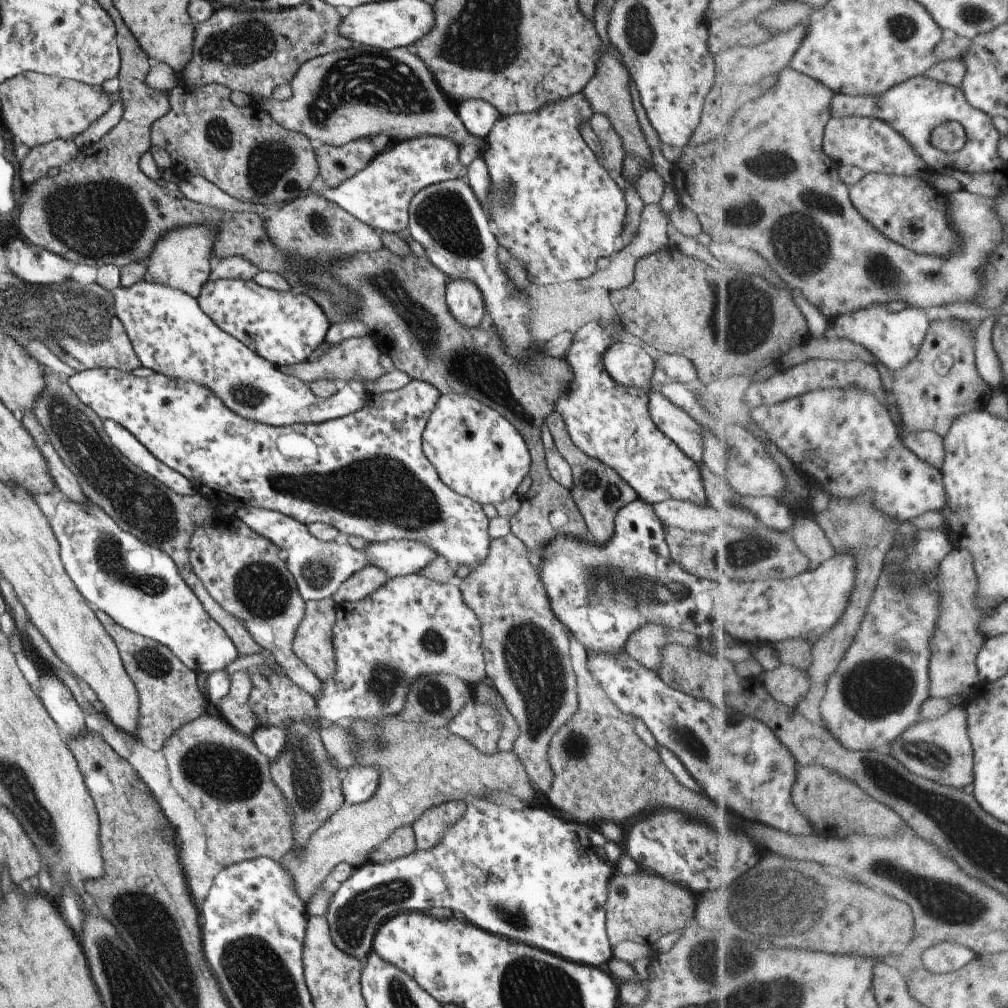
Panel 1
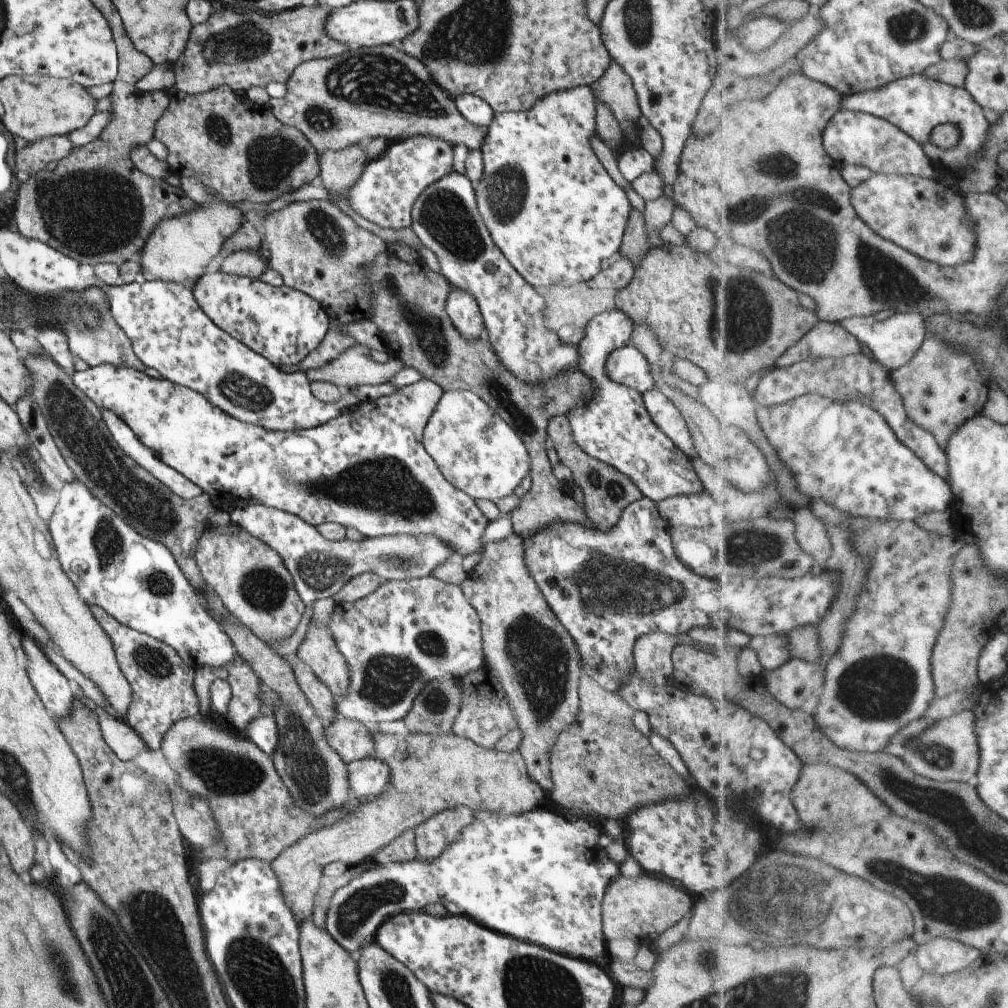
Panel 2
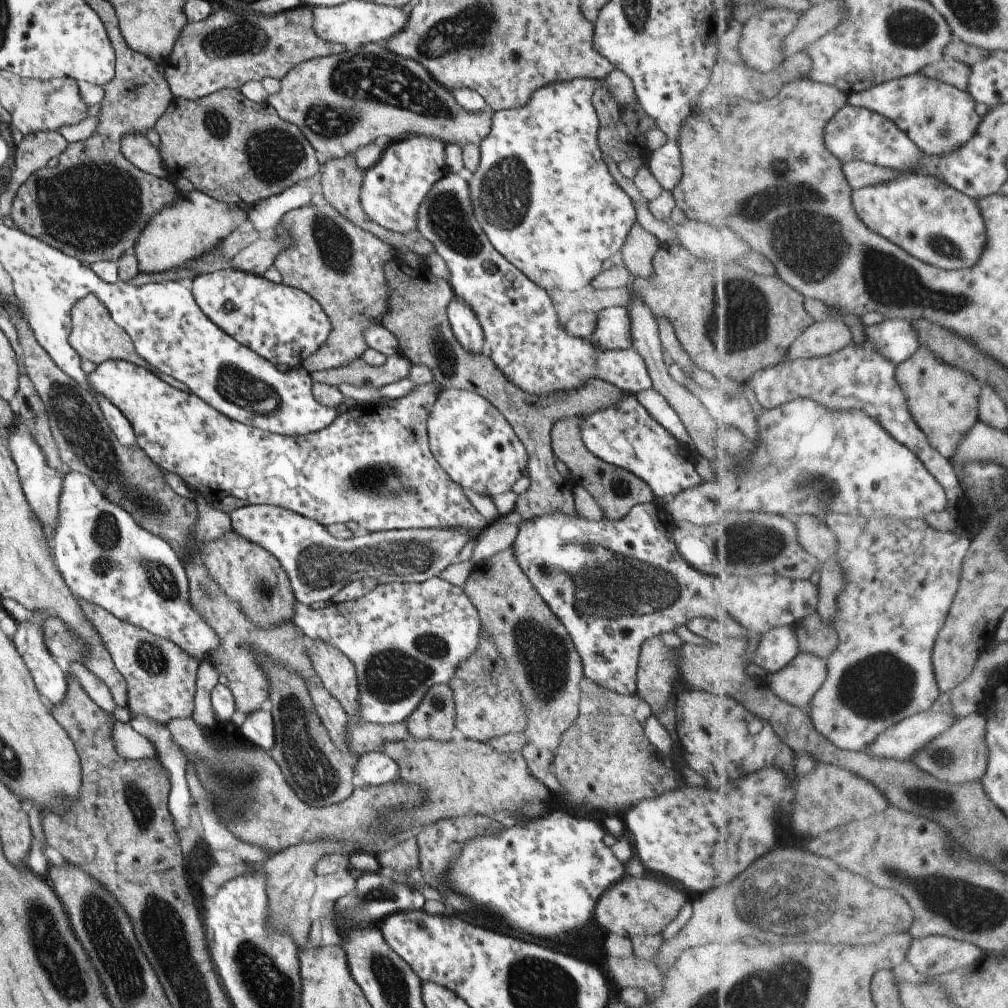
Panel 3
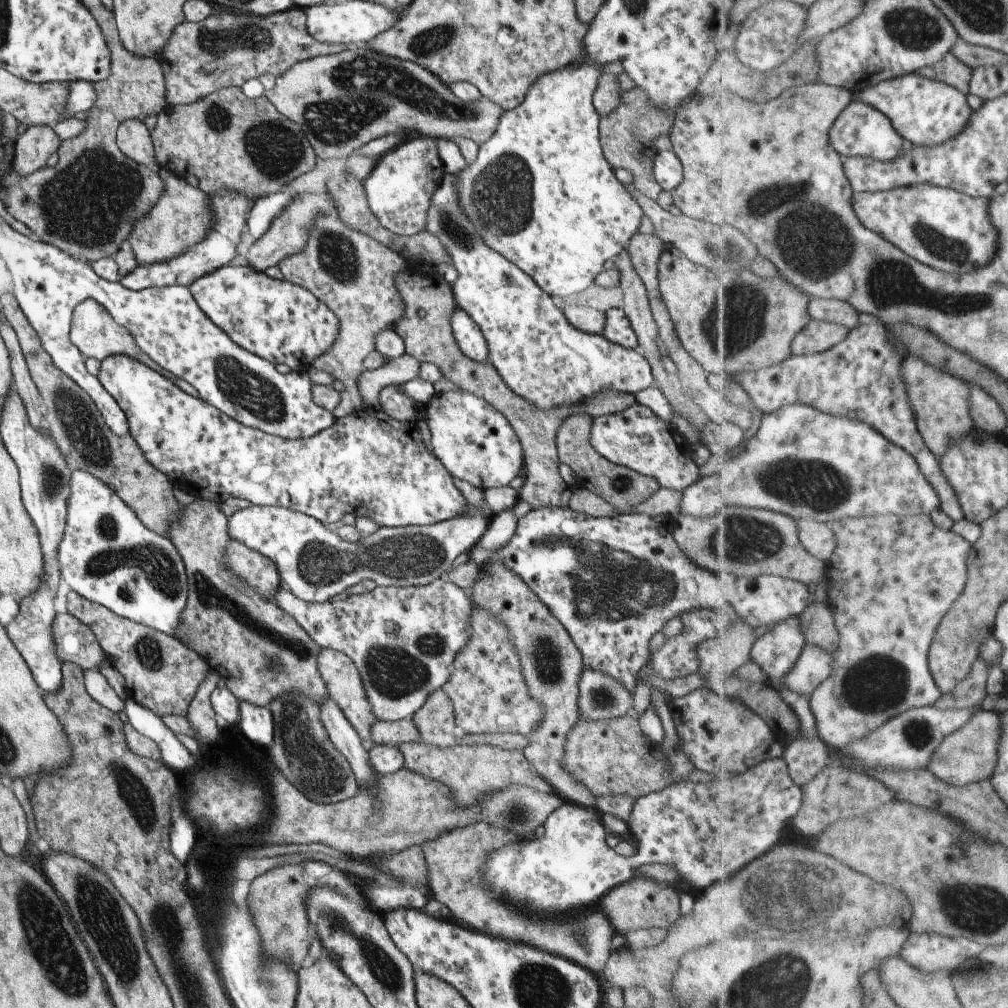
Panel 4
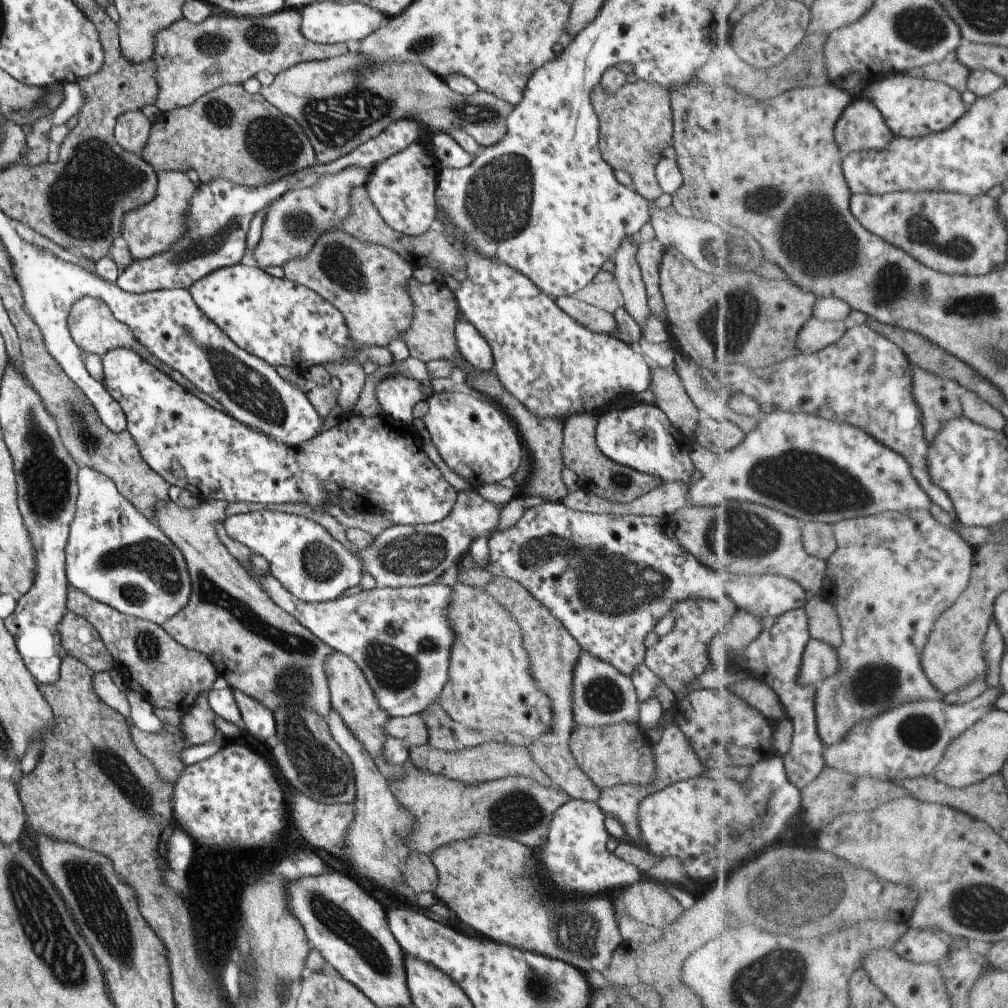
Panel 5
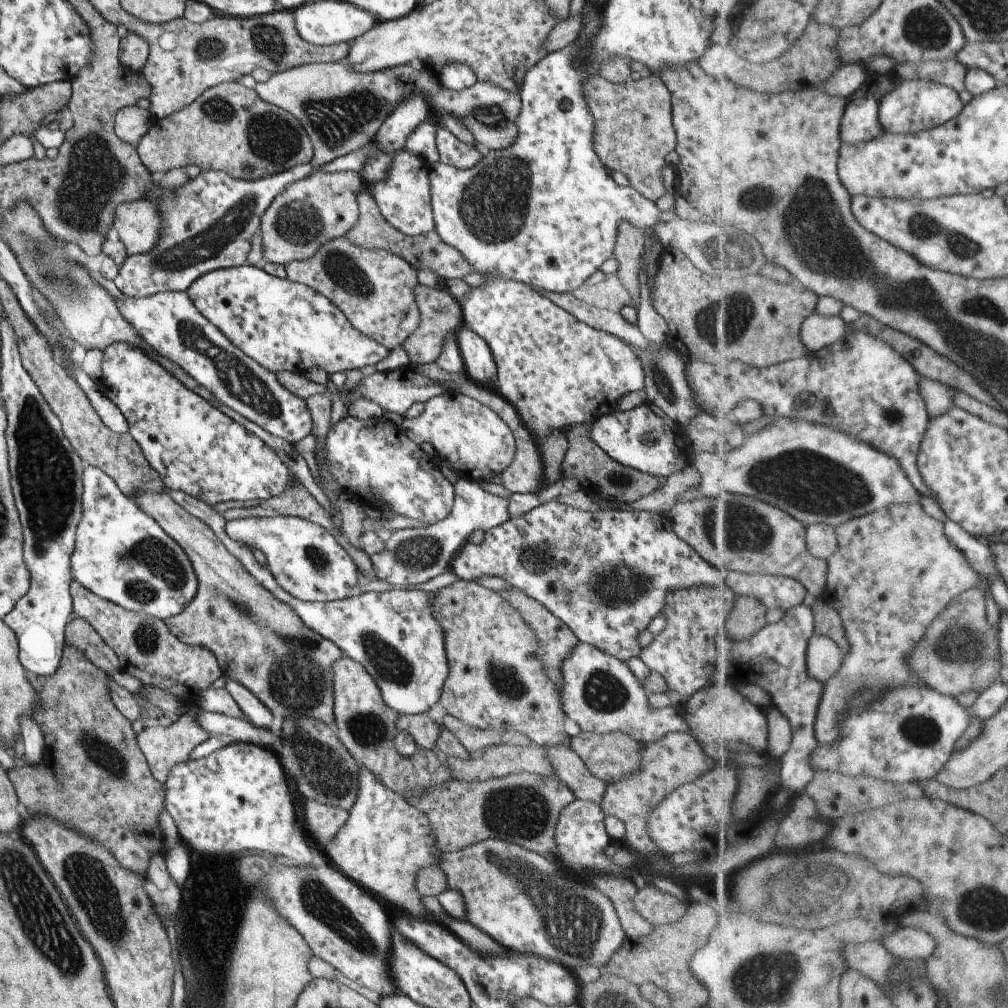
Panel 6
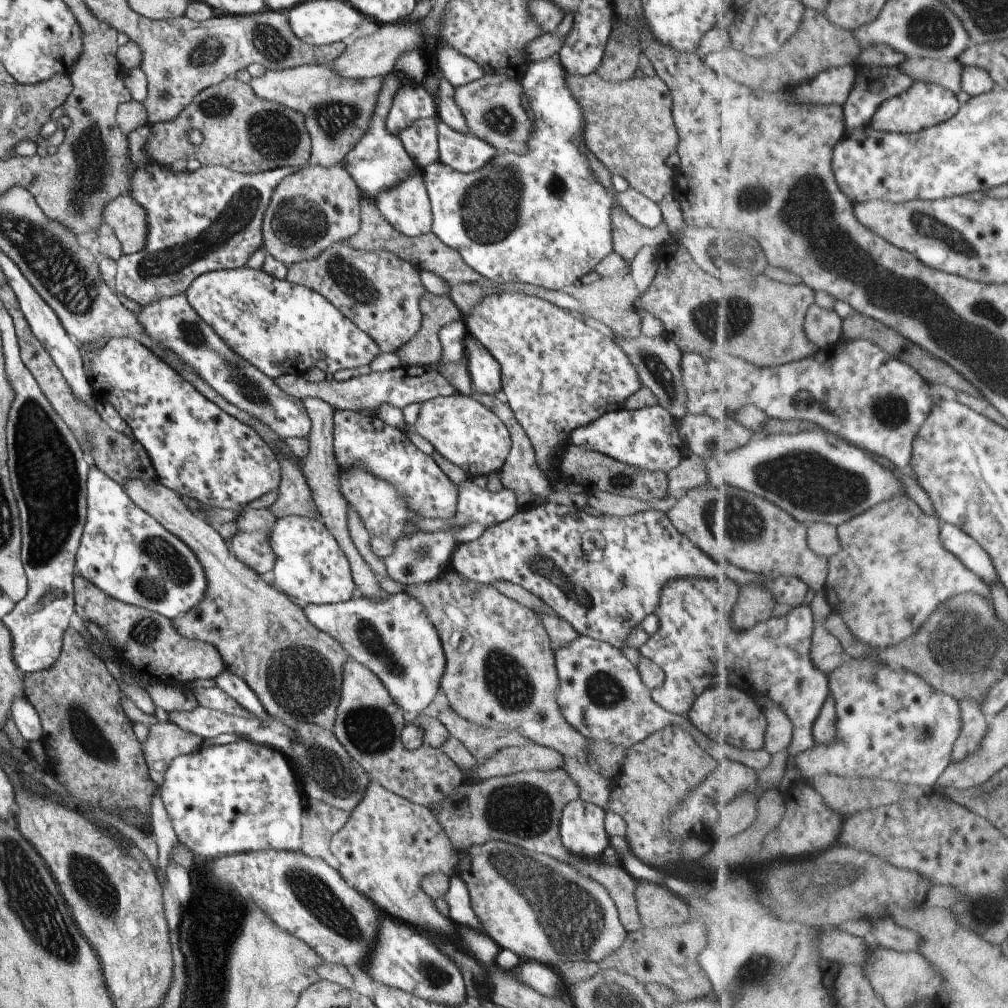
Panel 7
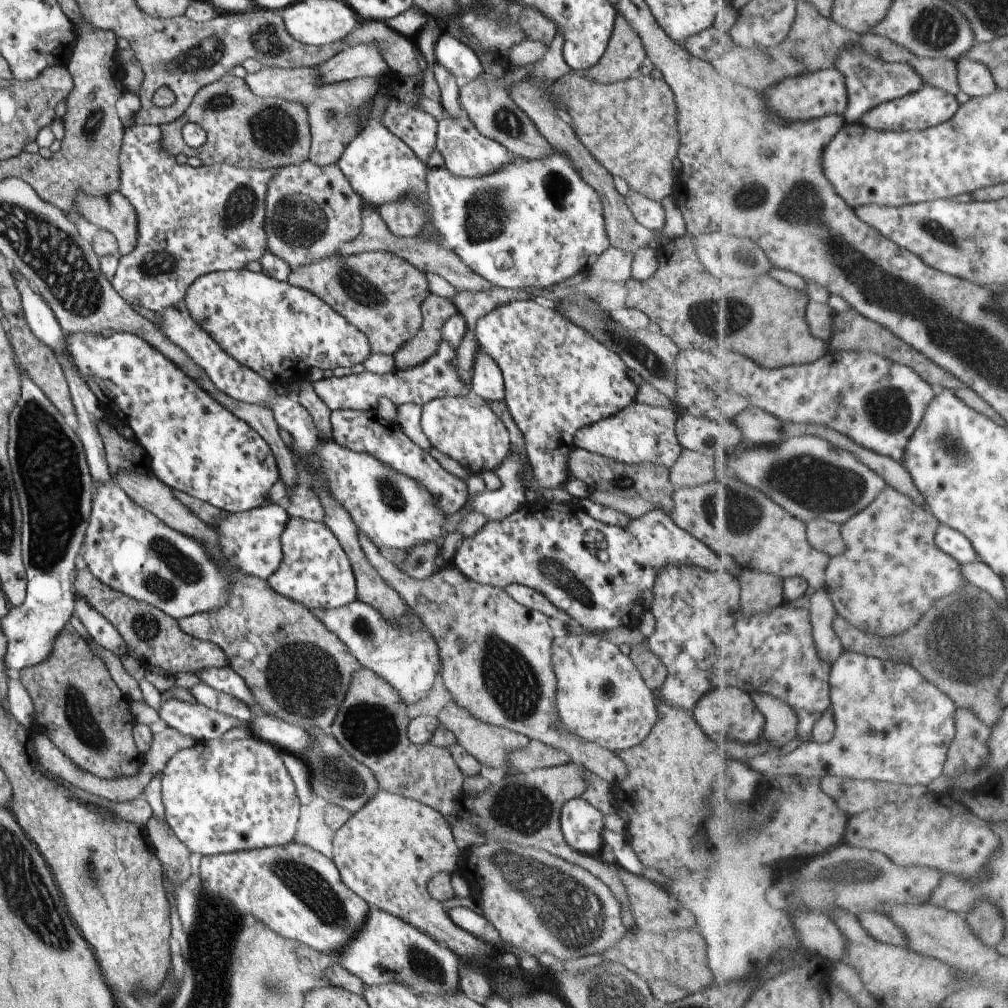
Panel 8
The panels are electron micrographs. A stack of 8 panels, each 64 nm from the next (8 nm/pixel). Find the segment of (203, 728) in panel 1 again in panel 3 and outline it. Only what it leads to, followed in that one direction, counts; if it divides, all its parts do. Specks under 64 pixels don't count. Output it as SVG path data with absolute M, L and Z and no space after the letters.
M191 717L171 718L165 726L171 740L183 750L187 766L193 766L195 778L210 794L218 820L237 840L274 855L288 846L329 838L346 846L350 852L374 857L379 850L399 842L402 837L401 832L389 836L389 830L379 830L377 820L393 808L419 808L427 796L423 788L403 784L397 777L381 786L357 785L349 798L331 806L309 806L295 796L277 763L259 747L248 743L221 746L211 738L212 733L201 730Z

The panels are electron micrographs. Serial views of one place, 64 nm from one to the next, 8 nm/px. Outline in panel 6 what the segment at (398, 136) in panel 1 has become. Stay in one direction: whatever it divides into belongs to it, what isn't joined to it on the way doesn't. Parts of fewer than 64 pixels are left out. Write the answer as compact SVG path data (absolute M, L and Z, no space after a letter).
M345 59L328 63L307 63L281 72L273 72L265 82L255 82L253 90L261 100L282 108L297 119L307 134L307 138L311 141L313 154L309 164L316 169L323 168L332 160L364 147L375 136L383 120L391 114L395 104L413 96L413 94L417 94L425 100L425 104L429 106L432 113L430 118L435 119L438 125L442 124L440 122L441 116L451 114L467 128L475 143L483 144L489 151L505 150L511 146L511 142L517 136L515 116L521 110L519 94L511 94L511 92L501 90L495 84L479 81L476 81L469 88L463 88L463 90L446 89L439 84L436 74L429 73L426 69L424 66L417 65L414 67L405 63L381 70L381 72L361 74L361 72L355 72L353 66Z

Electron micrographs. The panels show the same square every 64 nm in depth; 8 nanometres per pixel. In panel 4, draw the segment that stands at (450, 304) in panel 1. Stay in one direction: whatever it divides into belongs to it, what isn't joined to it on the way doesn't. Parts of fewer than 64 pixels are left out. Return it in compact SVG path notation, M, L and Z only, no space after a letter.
M455 307L451 314L450 327L461 354L473 362L487 362L487 344L479 327L463 310Z

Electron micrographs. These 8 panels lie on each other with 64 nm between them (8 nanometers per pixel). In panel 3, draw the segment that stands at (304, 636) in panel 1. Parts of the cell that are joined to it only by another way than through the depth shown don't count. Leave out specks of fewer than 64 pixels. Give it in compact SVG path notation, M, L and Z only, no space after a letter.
M320 640L313 641L311 648L307 650L307 654L309 654L309 662L313 666L316 679L341 704L341 708L347 715L348 720L353 720L353 722L361 720L361 718L357 718L357 680L353 664L351 664L349 658L343 655L339 649L331 646L331 644L325 644L325 642Z

